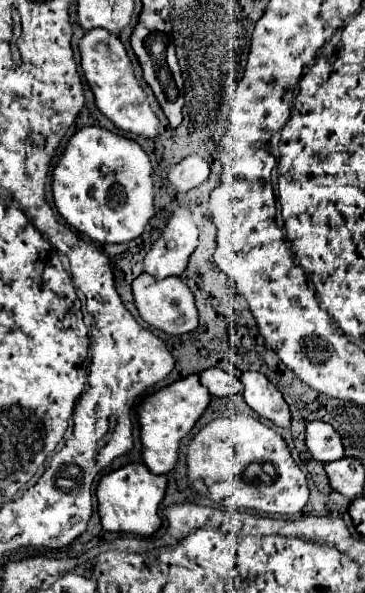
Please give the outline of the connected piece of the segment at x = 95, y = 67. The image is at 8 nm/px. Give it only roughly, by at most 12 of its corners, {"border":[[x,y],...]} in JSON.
{"border":[[89,29],[81,67],[99,111],[155,137],[159,119],[121,39]]}

